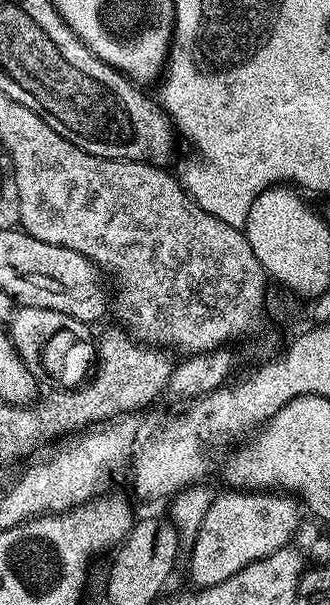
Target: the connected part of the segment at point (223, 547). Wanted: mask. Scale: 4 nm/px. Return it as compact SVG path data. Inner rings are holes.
M227 491L228 493L216 493L209 503L209 510L202 519L201 527L191 542L192 554L188 557L188 573L192 576L192 585L205 589L211 585L222 583L230 579L242 567L254 563L258 559L266 559L274 551L285 548L288 541L296 533L300 525L300 513L302 505L297 498L283 491Z

